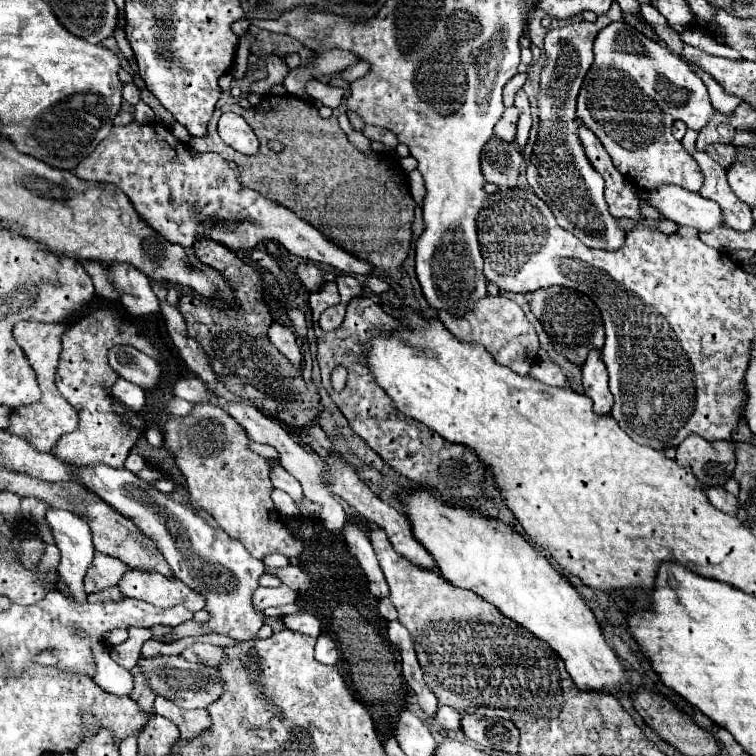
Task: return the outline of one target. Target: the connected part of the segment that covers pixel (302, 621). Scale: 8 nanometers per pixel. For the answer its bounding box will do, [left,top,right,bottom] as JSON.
[283,611,321,637]

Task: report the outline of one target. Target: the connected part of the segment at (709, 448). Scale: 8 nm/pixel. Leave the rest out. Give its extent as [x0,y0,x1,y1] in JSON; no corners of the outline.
[677,435,735,487]

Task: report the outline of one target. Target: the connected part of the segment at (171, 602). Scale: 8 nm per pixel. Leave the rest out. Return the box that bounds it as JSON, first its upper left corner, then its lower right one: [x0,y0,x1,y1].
[119,571,205,611]

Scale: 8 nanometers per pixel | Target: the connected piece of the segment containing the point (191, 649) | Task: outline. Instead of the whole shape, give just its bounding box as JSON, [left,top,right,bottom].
[181,643,225,667]

